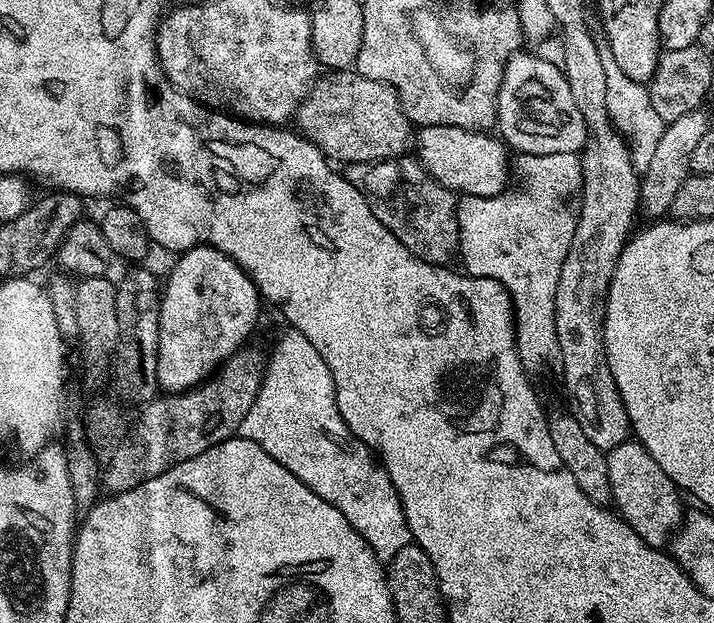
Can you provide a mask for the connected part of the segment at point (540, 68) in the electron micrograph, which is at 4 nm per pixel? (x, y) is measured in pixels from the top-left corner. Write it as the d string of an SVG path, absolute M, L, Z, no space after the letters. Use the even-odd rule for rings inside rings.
M527 50L515 53L504 67L504 77L496 103L496 124L505 145L512 150L518 148L519 153L579 153L588 143L588 127L578 106L574 106L574 94L570 94L563 67L544 61Z

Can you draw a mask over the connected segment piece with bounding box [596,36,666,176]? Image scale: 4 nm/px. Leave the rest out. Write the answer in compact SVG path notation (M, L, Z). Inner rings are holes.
M605 37L596 38L598 48L598 58L602 61L605 68L606 77L606 110L610 117L613 127L625 139L628 152L631 154L631 164L634 166L637 175L642 175L651 163L653 153L666 130L666 123L656 113L654 106L651 105L650 94L647 85L638 83L632 78L627 77L618 67L618 62L614 61L614 52L610 49Z

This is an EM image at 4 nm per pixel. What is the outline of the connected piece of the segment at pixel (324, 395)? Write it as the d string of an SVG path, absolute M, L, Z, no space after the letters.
M287 331L281 334L280 341L273 346L273 356L267 357L256 401L254 406L250 406L250 414L246 414L246 418L241 422L239 435L250 442L258 442L258 446L262 446L262 450L266 450L270 458L286 466L286 470L290 470L294 478L298 478L310 490L314 490L318 498L342 510L346 522L350 522L350 526L354 526L354 530L358 530L358 534L366 538L366 542L381 562L392 560L394 554L398 554L398 550L413 543L413 538L398 494L388 477L388 471L378 462L373 449L365 446L346 426L338 410L334 378L326 362L322 362L322 354L318 354L318 350L314 350L314 346L306 342L301 332Z

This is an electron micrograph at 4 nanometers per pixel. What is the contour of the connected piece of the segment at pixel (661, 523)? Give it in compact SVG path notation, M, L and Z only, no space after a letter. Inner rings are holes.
M635 439L624 440L606 455L606 474L610 474L611 503L615 511L632 527L634 534L642 538L642 542L663 549L675 536L686 515L686 507L680 501L681 489Z

